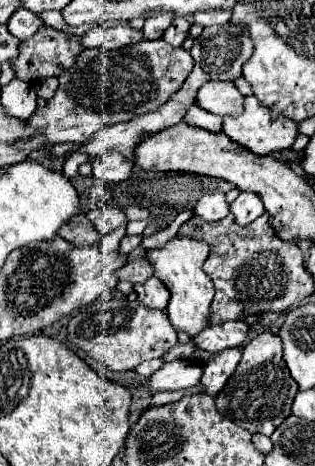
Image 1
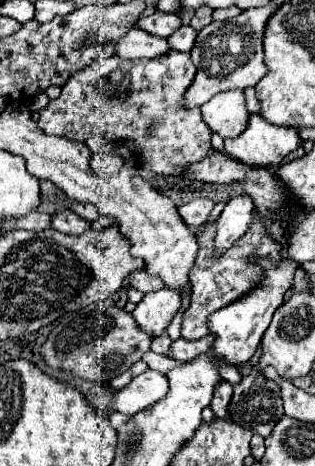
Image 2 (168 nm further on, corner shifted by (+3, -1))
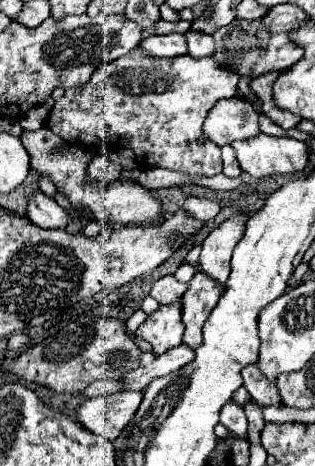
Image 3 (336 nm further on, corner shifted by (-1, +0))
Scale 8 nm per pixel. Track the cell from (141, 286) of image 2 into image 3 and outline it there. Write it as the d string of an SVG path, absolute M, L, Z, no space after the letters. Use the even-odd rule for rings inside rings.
M162 276L152 284L150 296L160 304L172 304L186 292L186 284L178 284L174 276Z

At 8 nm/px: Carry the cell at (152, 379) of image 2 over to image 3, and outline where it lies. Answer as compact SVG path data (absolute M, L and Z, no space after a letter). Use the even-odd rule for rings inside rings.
M116 392L106 398L90 398L78 408L78 422L94 434L114 442L122 428L134 418L142 392Z

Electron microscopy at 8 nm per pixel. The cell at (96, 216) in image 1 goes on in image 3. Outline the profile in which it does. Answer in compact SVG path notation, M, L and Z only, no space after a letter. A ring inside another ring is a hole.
M38 192L32 196L30 204L28 204L28 218L40 226L40 228L66 228L66 210L56 204L56 200L48 198L46 194Z

